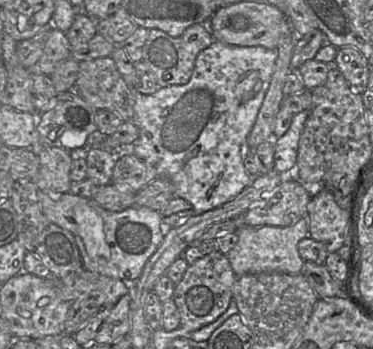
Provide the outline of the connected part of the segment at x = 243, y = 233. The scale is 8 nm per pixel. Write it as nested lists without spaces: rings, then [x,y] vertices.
[[[308,214],[307,217],[302,217],[291,226],[242,226],[237,231],[237,234],[238,242],[227,254],[235,275],[262,272],[281,272],[291,275],[301,274],[305,262],[299,254],[298,244],[304,238],[309,237]]]

